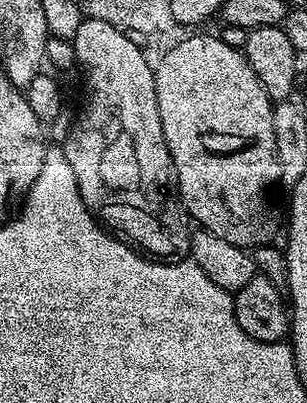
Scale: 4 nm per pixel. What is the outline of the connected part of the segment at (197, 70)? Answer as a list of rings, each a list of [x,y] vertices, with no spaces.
[[[199,33],[188,34],[191,35],[188,37],[188,39],[183,39],[180,41],[180,43],[173,44],[172,47],[169,48],[168,51],[160,57],[159,63],[157,59],[157,62],[153,67],[155,72],[155,88],[157,89],[157,109],[159,110],[159,116],[161,117],[161,129],[165,133],[167,148],[169,149],[171,160],[175,166],[174,177],[177,184],[179,197],[183,200],[183,205],[187,209],[188,216],[190,216],[190,218],[194,220],[194,222],[198,224],[202,230],[208,231],[209,233],[217,233],[217,237],[225,237],[225,241],[233,241],[233,245],[237,245],[238,247],[246,247],[248,249],[263,247],[267,244],[270,244],[272,240],[274,240],[273,237],[275,235],[275,215],[273,212],[271,212],[270,201],[267,200],[267,190],[269,190],[270,187],[274,185],[274,183],[277,183],[277,180],[279,179],[279,158],[275,152],[275,138],[273,137],[273,101],[267,96],[267,90],[261,85],[261,81],[257,81],[257,73],[253,73],[253,69],[249,65],[249,61],[247,60],[246,55],[243,54],[240,48],[234,47],[233,45],[225,45],[225,41],[221,41],[218,37],[218,34],[215,33],[212,33],[212,35],[195,34]]]

